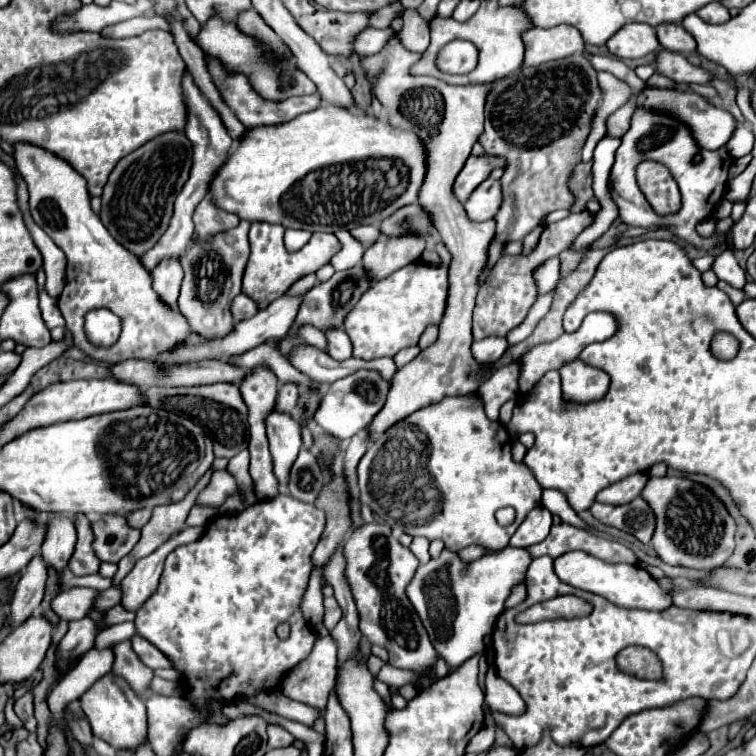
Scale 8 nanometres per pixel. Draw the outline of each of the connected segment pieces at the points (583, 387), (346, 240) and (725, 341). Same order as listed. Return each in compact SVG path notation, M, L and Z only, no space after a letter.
M572 359L568 363L564 363L558 369L560 377L562 377L562 389L566 391L564 395L572 401L596 401L602 393L608 391L608 375L602 369L590 367L588 363L582 363L582 359Z
M336 229L334 234L338 237L340 245L342 245L342 249L330 261L334 265L334 269L336 271L344 271L344 269L352 269L352 267L360 265L366 247L356 237L352 237L348 231L344 231L344 229Z
M719 332L713 337L710 343L710 351L722 359L722 361L728 361L728 359L734 359L736 353L740 349L740 343L736 341L736 338L729 333Z

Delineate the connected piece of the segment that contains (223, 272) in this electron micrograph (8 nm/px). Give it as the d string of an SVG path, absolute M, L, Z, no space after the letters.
M240 221L236 229L224 231L210 241L196 241L182 257L184 281L178 297L178 309L188 319L190 327L204 339L222 339L234 329L230 301L240 293L242 287L242 275L250 255L248 229L250 223Z

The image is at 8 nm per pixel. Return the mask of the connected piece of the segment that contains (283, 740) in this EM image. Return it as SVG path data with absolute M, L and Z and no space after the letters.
M268 725L268 747L288 747L294 743L294 737L280 725Z

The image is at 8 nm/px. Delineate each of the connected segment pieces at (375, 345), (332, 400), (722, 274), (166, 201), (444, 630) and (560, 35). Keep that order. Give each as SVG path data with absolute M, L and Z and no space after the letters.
M410 263L394 275L374 283L356 303L354 311L344 319L344 331L348 333L354 357L358 359L378 359L394 357L400 349L418 345L418 339L426 325L440 323L446 307L446 271L442 265Z
M370 369L356 371L354 375L348 375L344 379L334 381L324 391L320 407L314 413L314 421L326 433L330 433L330 435L334 435L338 439L350 439L352 435L356 435L358 431L366 429L372 423L376 413L384 407L388 391L390 391L390 381L382 379L382 375L378 375L378 371L370 371Z
M726 249L724 253L720 253L720 257L714 259L712 271L716 273L718 279L722 279L722 281L726 281L726 283L730 283L730 285L734 285L738 289L742 289L744 283L746 283L746 273L738 265L738 261L734 259L730 249Z
M168 131L126 155L110 173L102 193L100 219L110 235L136 257L150 251L164 235L172 217L174 199L190 177L190 163L192 143L186 139L184 131Z
M506 547L498 555L484 555L464 565L456 553L444 549L438 559L430 559L418 567L406 595L418 611L434 649L450 667L456 669L470 657L484 653L484 635L492 633L510 589L524 581L530 561L532 557L526 549Z
M556 25L550 29L534 27L524 33L526 57L518 71L526 67L538 67L552 59L562 59L572 53L580 53L584 49L582 35L576 27Z

